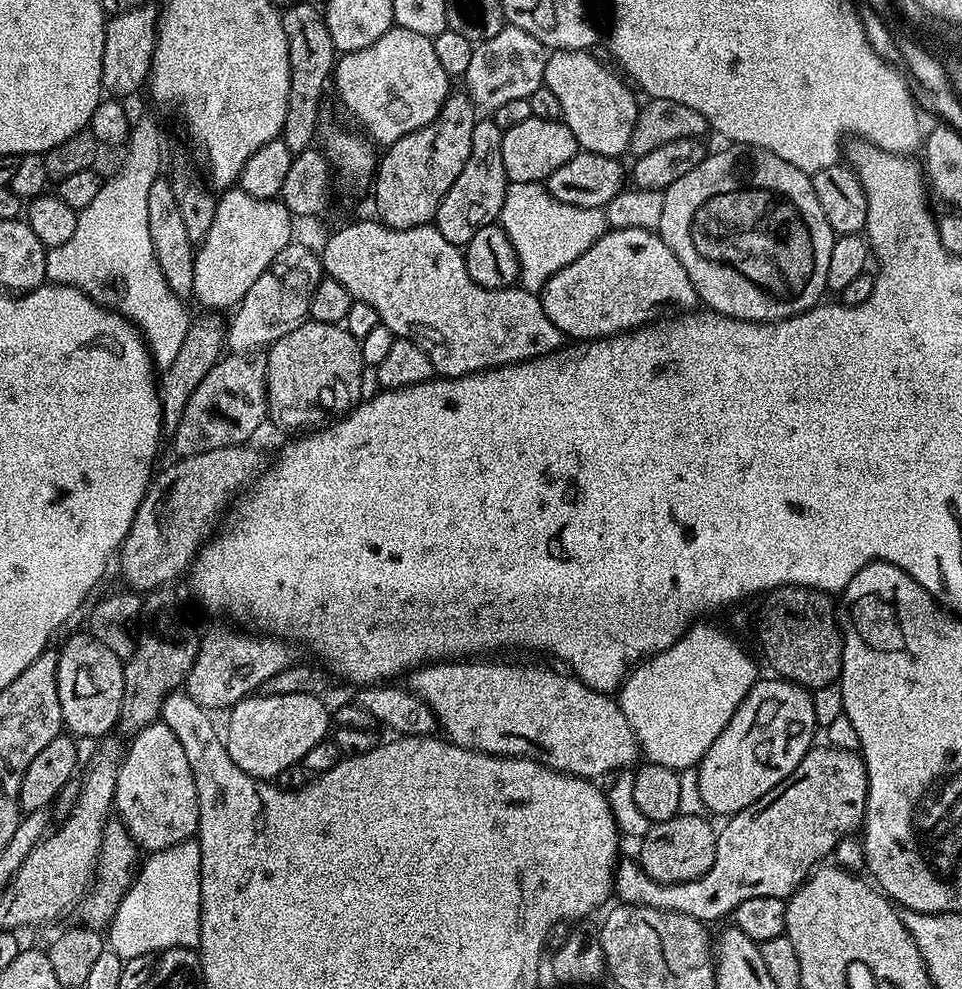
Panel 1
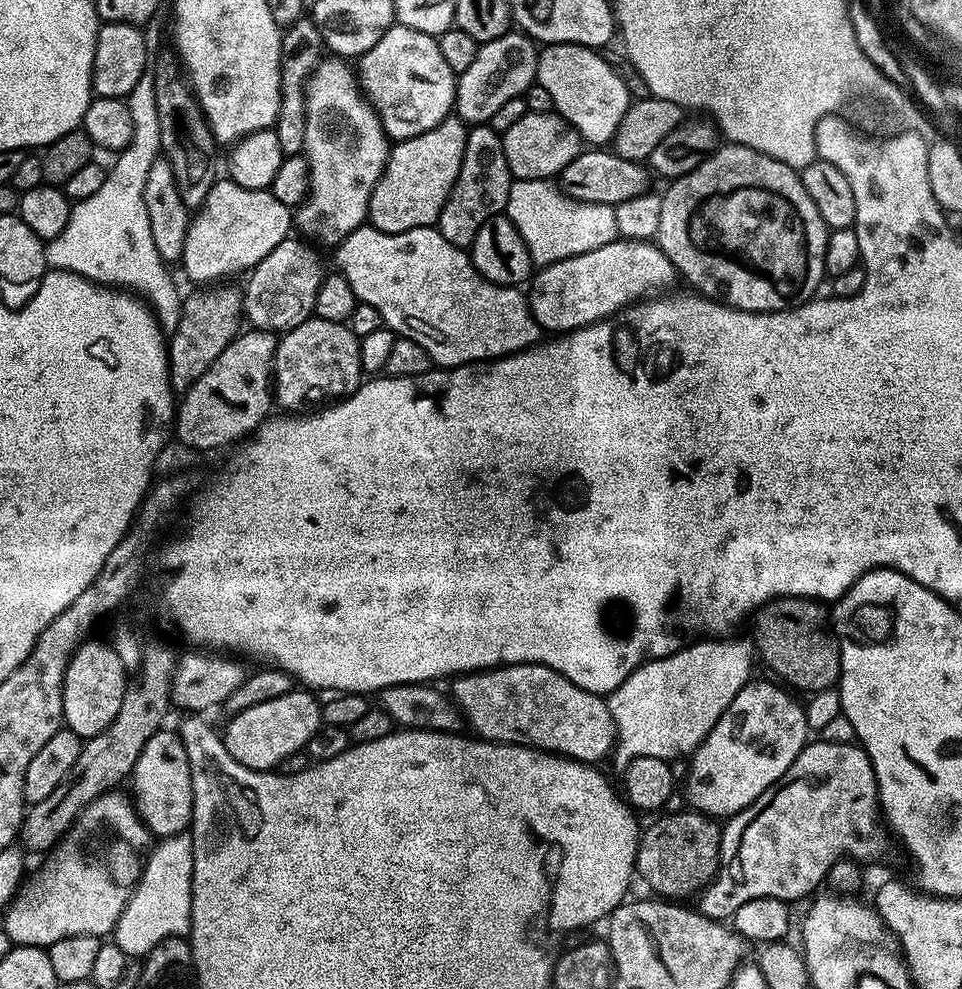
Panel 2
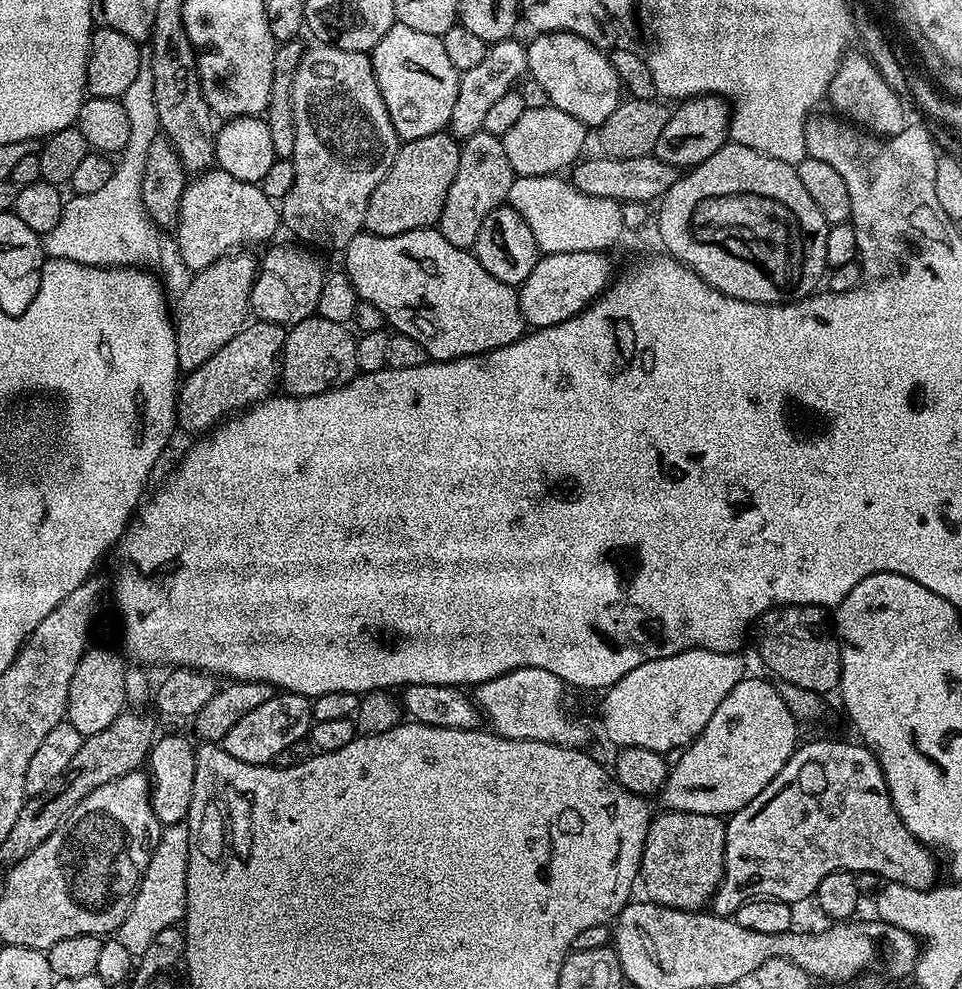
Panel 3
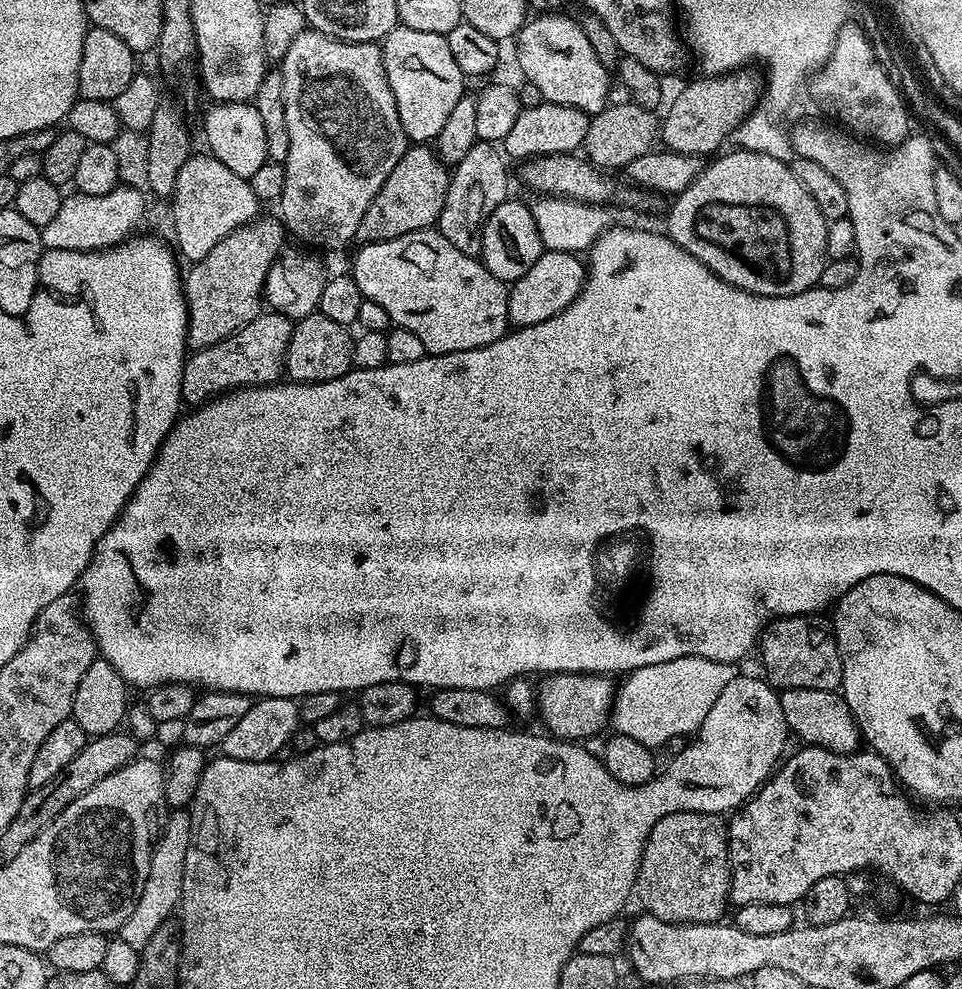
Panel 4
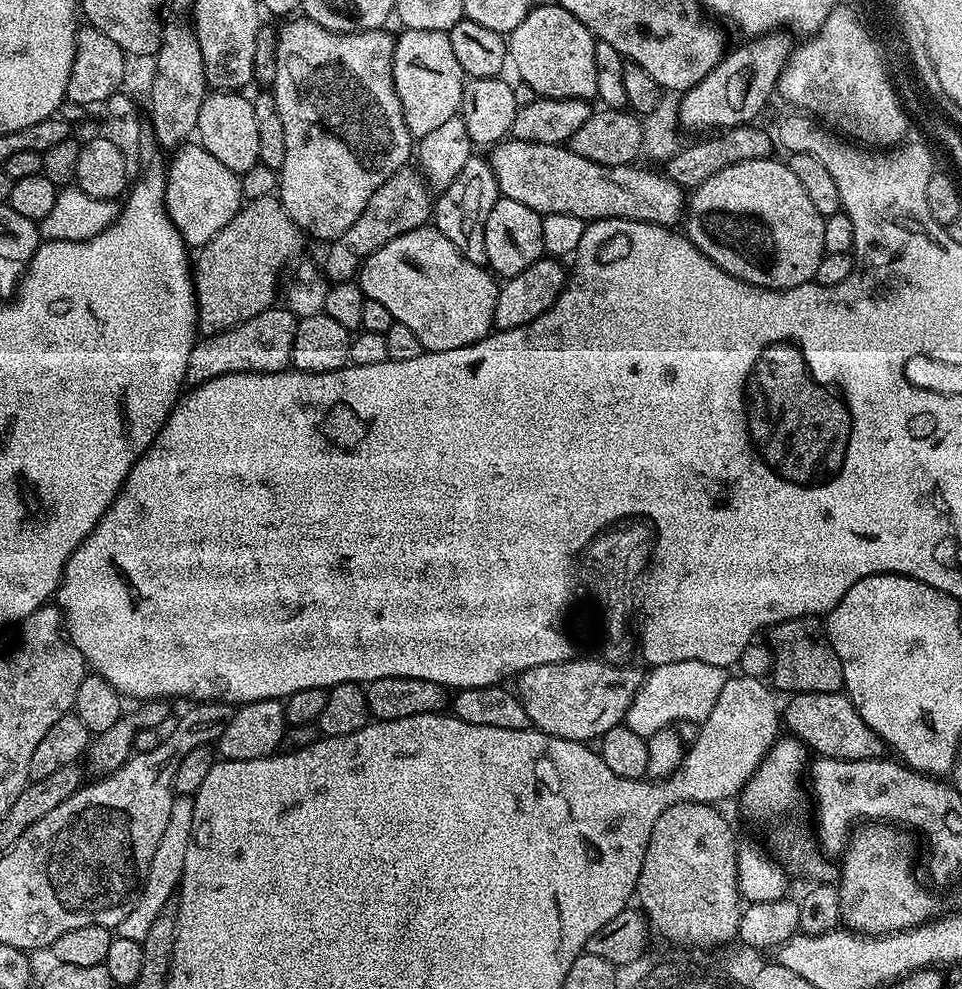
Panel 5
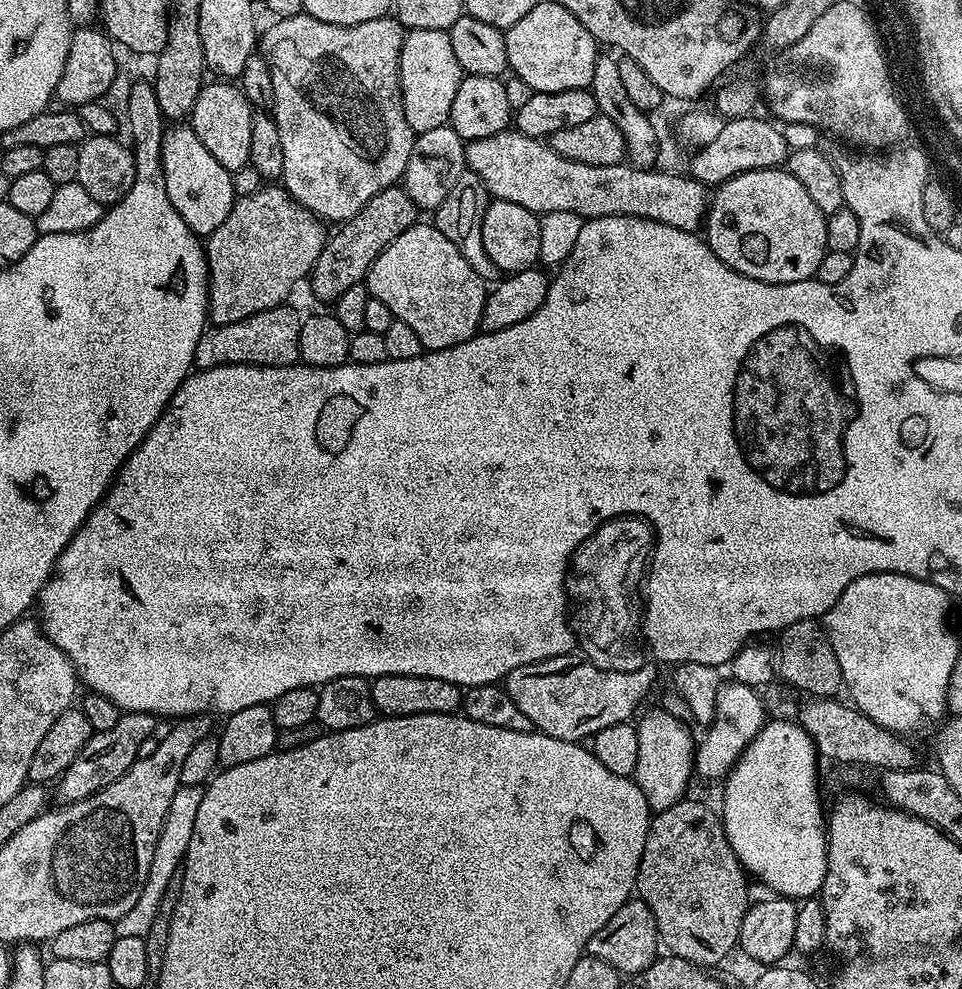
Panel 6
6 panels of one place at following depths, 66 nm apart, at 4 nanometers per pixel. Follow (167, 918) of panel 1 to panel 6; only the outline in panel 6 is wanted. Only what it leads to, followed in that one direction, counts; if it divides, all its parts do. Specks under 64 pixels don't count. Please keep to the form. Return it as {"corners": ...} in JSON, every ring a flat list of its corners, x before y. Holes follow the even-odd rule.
{"corners":[[181,786,174,794,174,798,170,802,168,817,164,819,164,825,158,834,158,842,154,846,154,858,150,862,150,874,146,874,146,882,142,886,142,894,138,894,138,902,134,902,134,906,130,906,130,910,126,910,126,914,122,914,122,918,115,921,117,936,125,936,126,938,144,937,150,930,150,926,158,914,158,906,162,902,162,894,166,894,166,886,170,886,170,878,174,878,174,874,181,871,184,855,190,846,190,838,194,834,194,822,198,818,198,806,202,806,203,797,203,791,196,786]]}

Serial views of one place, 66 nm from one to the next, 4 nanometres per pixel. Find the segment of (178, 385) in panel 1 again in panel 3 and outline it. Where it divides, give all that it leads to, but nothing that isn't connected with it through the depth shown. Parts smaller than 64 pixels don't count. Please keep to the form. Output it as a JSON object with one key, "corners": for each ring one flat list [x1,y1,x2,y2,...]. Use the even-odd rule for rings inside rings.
{"corners":[[251,251,229,252,227,256,218,258,218,262,214,262,202,271,195,273,191,277,192,281,185,286,180,301,177,304,175,301,176,353,181,373,187,374,198,370,198,366,202,366,202,362,207,362,213,354,218,354,218,350,222,350,222,346,226,346,226,342,230,342,230,338,234,338,234,334,238,334,244,329,250,316,249,296,258,269,257,257,252,257,248,252]]}

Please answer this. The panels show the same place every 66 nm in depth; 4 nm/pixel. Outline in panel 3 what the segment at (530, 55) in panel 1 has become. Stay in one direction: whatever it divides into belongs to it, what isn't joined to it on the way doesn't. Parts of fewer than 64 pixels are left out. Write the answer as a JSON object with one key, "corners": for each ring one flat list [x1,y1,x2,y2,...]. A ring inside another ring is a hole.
{"corners":[[516,38,499,40,491,45,488,52,478,62,478,66,473,66,466,70,460,77,458,86,458,99,454,102,454,114,450,114,448,128,451,135,457,138,467,138,473,136,475,132,483,129,486,122,486,113,502,94,513,91,518,82,525,79,528,70,528,49,523,43,519,44]]}

